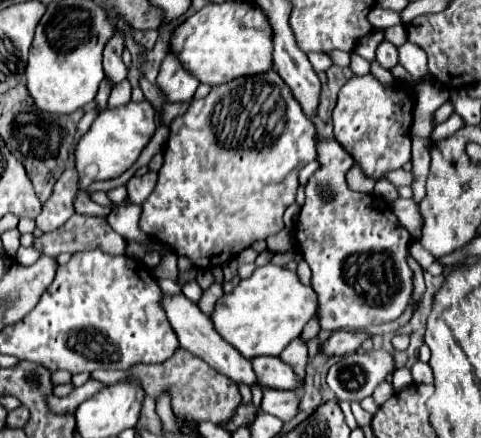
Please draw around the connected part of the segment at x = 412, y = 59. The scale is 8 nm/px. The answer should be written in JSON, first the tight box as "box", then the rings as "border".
{"box":[399,41,427,79],"border":[[[405,41],[399,47],[399,63],[411,73],[413,79],[427,77],[427,55],[419,45]]]}

